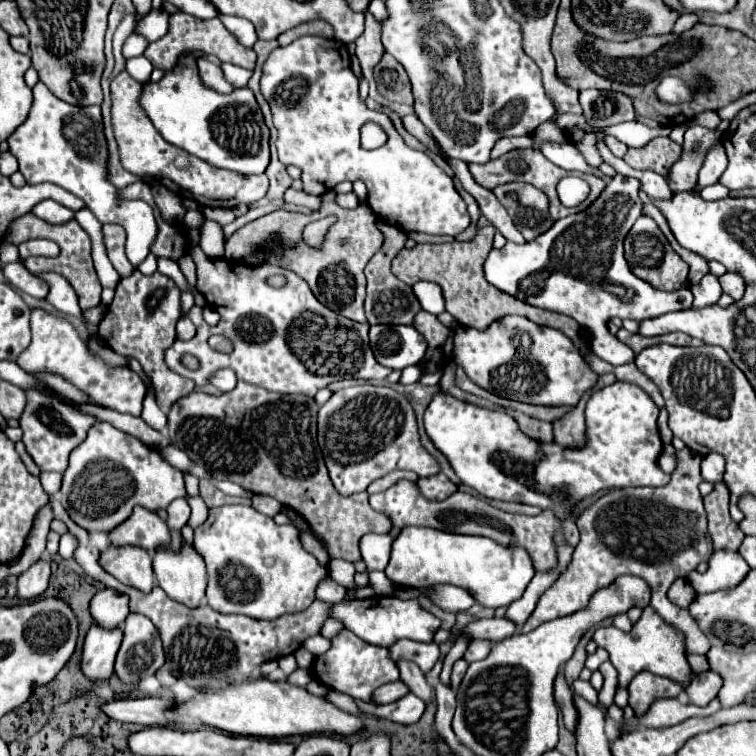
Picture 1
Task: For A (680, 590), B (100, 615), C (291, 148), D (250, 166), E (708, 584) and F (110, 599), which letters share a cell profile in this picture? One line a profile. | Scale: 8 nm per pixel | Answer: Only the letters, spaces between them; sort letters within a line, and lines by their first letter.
A
B F
C
D
E

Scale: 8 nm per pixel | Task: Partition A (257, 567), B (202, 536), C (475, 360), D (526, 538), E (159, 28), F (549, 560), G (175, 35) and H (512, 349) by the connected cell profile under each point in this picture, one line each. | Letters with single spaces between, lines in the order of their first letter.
A B
C H
D F
E
G

